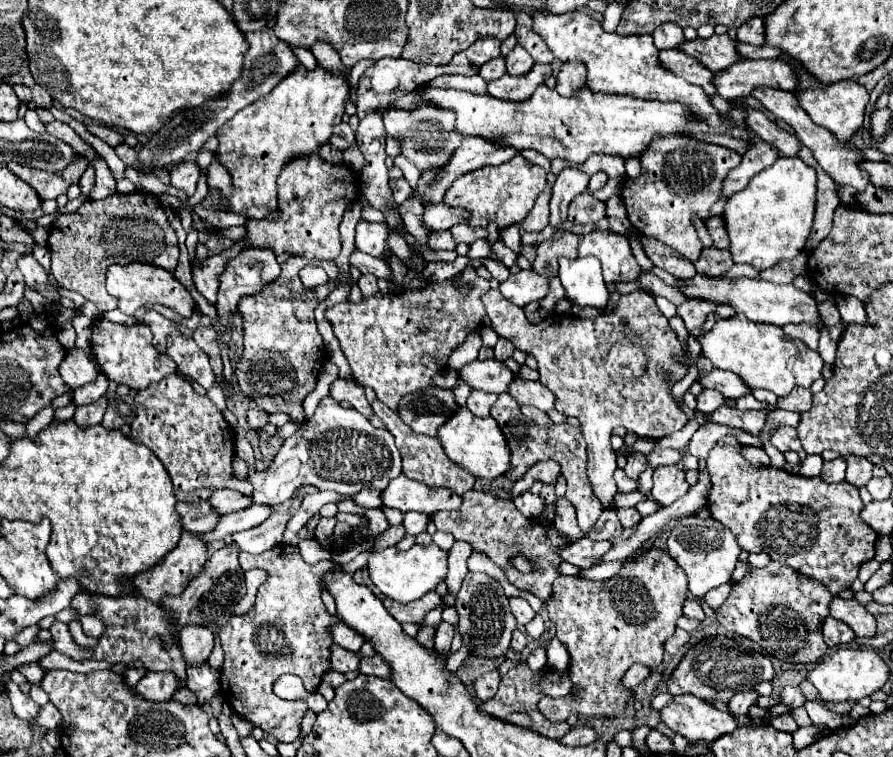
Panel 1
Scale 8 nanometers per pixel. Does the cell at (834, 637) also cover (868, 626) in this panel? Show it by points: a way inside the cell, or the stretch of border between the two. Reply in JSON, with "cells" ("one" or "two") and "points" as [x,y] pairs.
{"cells":"two","points":[[830,616],[833,616],[837,621],[842,621],[843,623],[845,623],[845,625],[848,625],[855,632],[856,636]]}

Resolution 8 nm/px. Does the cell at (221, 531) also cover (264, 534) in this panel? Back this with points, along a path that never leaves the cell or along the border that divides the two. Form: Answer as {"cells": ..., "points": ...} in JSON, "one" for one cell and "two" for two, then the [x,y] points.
{"cells":"two","points":[[233,535],[262,525],[276,512]]}

